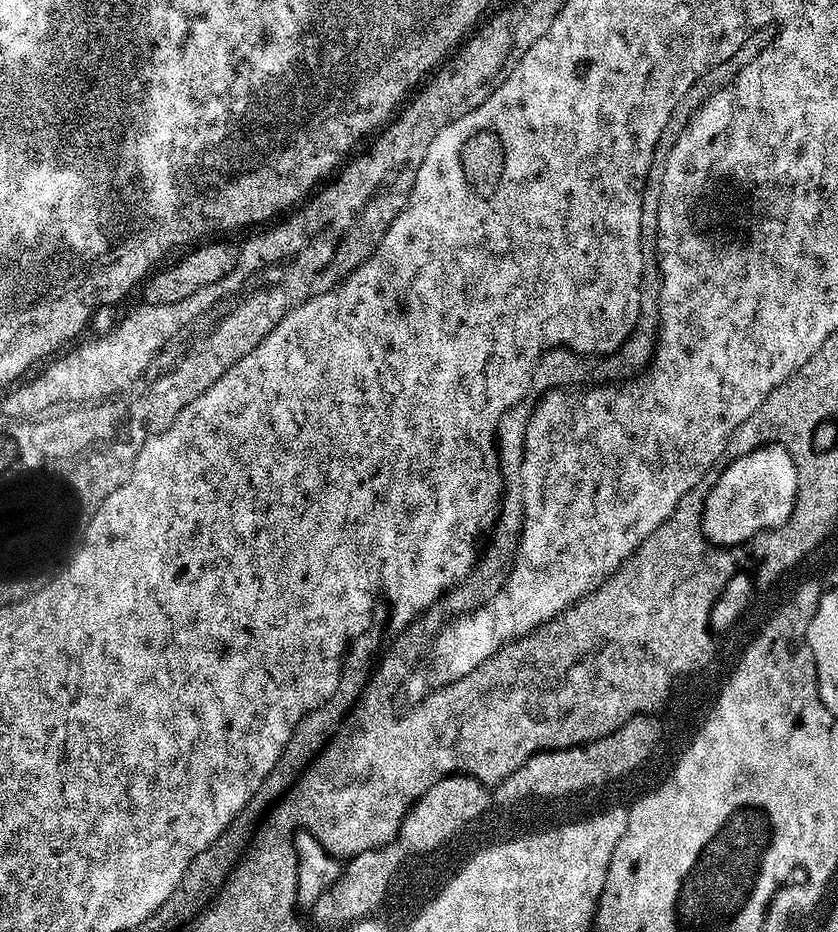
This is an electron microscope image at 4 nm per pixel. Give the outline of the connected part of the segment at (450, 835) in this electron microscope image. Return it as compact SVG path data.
M450 776L429 790L426 795L420 797L419 803L409 812L409 820L405 828L414 832L414 844L416 844L416 856L426 856L442 849L456 836L460 837L468 830L472 818L486 809L488 806L488 794L476 784L471 782L468 776Z

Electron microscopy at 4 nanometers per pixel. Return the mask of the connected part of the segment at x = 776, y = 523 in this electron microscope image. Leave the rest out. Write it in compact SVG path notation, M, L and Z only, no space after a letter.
M770 442L750 455L739 456L708 493L703 516L703 530L709 541L722 549L749 544L768 529L784 527L801 493L800 477L791 452L782 442Z

